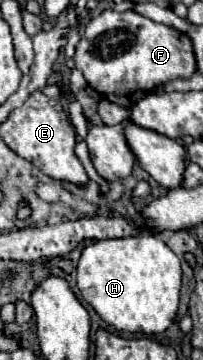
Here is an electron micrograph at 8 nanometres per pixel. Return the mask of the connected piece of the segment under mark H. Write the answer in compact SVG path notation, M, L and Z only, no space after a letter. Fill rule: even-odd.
M141 233L87 245L77 267L77 287L97 315L117 331L157 335L177 317L181 275L179 257L157 235Z

